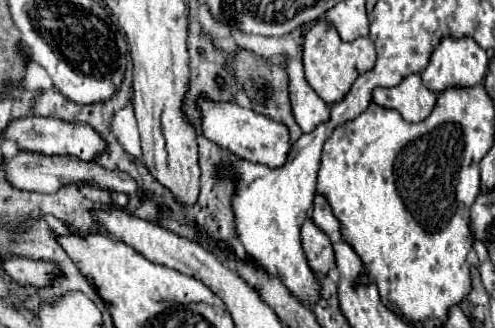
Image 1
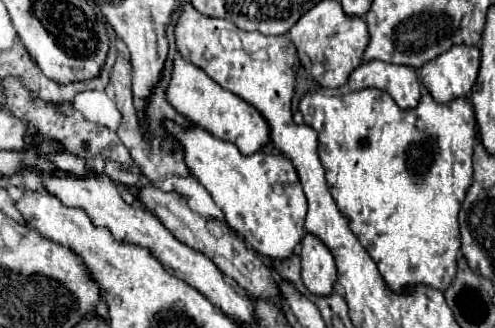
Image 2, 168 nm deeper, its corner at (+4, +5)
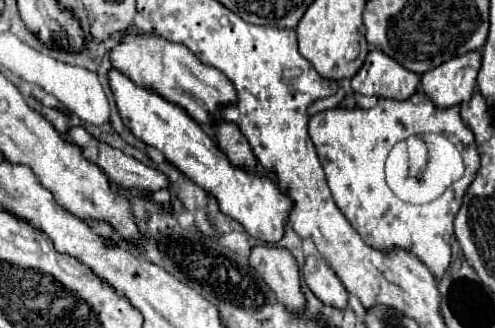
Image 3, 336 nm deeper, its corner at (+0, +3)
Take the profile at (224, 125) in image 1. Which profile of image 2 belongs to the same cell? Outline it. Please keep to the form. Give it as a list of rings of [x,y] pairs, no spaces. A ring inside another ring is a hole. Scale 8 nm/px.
[[[177,57],[173,61],[173,75],[171,75],[171,83],[167,89],[167,99],[175,107],[177,113],[187,117],[197,127],[209,131],[217,139],[237,145],[237,149],[243,155],[253,155],[271,141],[269,123],[253,105],[249,105],[241,97],[233,95],[231,91],[223,89],[221,85],[213,83],[213,79],[209,79],[209,75],[205,75],[205,71],[201,71],[193,63],[185,61],[183,57]]]

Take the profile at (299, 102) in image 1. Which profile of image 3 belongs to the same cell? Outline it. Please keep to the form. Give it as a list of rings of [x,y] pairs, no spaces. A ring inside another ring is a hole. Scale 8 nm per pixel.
[[[411,95],[405,101],[381,99],[373,109],[327,109],[311,117],[309,137],[315,143],[319,161],[323,165],[327,185],[335,197],[337,207],[347,221],[357,229],[367,245],[377,249],[403,247],[417,255],[441,279],[451,261],[453,219],[463,203],[463,195],[479,169],[479,153],[471,129],[461,121],[459,109],[439,109],[427,95]],[[421,133],[445,135],[463,155],[465,175],[451,183],[449,189],[427,205],[409,205],[397,199],[385,183],[385,159],[393,145],[401,139],[413,141]]]

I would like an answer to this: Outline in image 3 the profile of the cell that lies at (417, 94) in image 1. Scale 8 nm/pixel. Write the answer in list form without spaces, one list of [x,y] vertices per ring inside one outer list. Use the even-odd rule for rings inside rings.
[[[371,49],[363,67],[353,75],[351,89],[361,95],[381,95],[385,99],[409,99],[417,89],[419,77],[401,67],[379,49]]]

